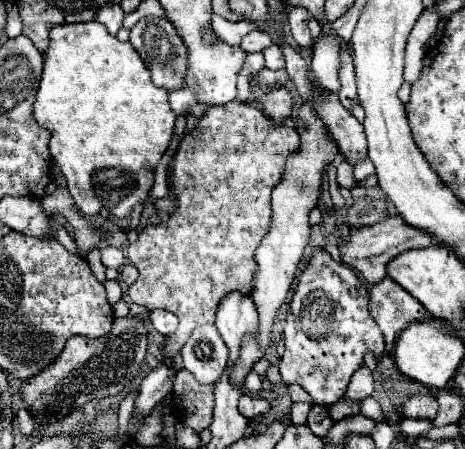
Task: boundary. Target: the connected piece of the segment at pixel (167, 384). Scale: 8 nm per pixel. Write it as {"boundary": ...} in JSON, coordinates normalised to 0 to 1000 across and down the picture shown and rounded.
{"boundary":[[[353,806],[340,811],[340,820],[331,820],[301,855],[301,878],[297,891],[288,900],[288,931],[305,931],[310,922],[318,922],[348,886],[361,886],[370,878],[374,864],[374,842],[378,842],[383,820],[378,815],[361,815]]]}

